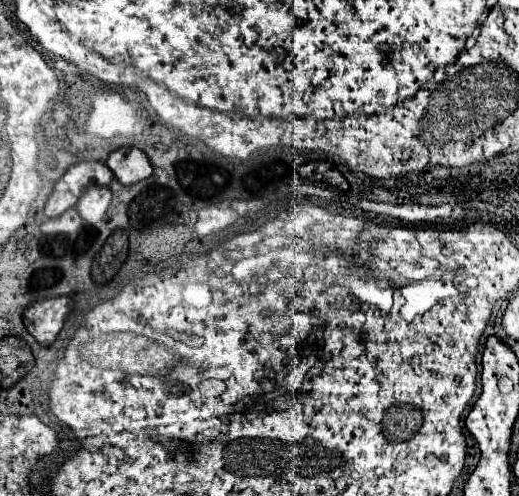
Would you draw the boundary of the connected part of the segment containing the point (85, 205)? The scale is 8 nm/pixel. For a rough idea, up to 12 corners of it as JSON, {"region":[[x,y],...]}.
{"region":[[93,184],[75,208],[97,226],[111,204],[111,190]]}

